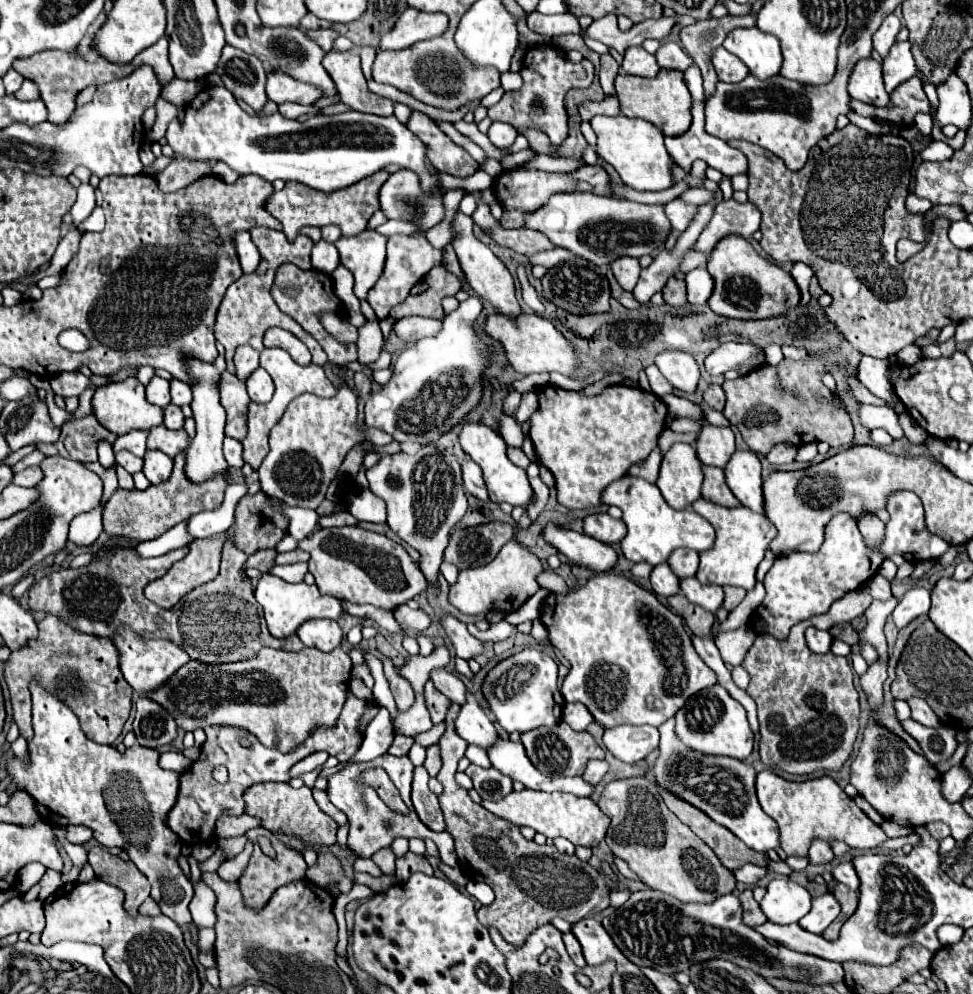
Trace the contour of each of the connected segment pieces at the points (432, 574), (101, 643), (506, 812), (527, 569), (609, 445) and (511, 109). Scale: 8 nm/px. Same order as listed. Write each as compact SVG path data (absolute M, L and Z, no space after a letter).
M422 446L416 454L386 454L366 472L370 490L388 506L388 526L392 532L418 550L418 566L434 588L440 590L438 572L444 548L448 546L450 530L468 510L468 500L462 486L462 468L452 450L440 452L436 446Z
M50 614L38 622L38 630L40 632L34 640L34 646L26 646L26 650L14 650L4 670L14 706L14 722L18 724L20 736L26 740L34 738L30 712L32 696L28 684L36 680L46 686L48 692L56 694L70 710L74 710L74 714L80 718L82 732L90 740L98 744L112 744L120 736L132 706L132 686L124 682L124 676L120 672L118 648L108 638L70 630L70 626L58 622L58 618Z
M522 790L510 792L500 802L482 802L486 810L504 818L516 826L528 826L536 832L544 834L546 838L554 840L558 836L568 838L574 846L588 846L594 848L606 838L606 830L610 826L610 818L600 810L600 806L592 798L580 798L566 792L536 792L536 790Z
M510 540L506 546L502 546L498 556L490 564L460 570L458 582L450 586L450 602L464 614L486 616L490 610L500 610L504 614L516 612L524 602L528 602L540 590L536 582L536 576L540 572L544 572L544 568L538 556L518 540Z
M610 384L606 390L614 390L612 394L600 394L594 398L582 398L576 392L554 388L554 386L540 386L538 388L538 402L540 408L530 418L530 440L534 442L536 460L546 466L556 478L558 502L570 510L576 508L594 508L600 504L600 492L614 480L622 478L626 470L646 458L656 448L656 440L664 430L666 406L654 394L648 394L640 388Z
M528 46L520 74L524 78L522 88L514 92L504 92L502 100L488 108L488 118L506 122L516 130L538 128L550 138L552 144L556 146L562 144L568 136L568 112L564 108L564 94L570 88L588 88L592 84L594 78L592 62L582 60L580 64L572 64L558 46L548 48Z

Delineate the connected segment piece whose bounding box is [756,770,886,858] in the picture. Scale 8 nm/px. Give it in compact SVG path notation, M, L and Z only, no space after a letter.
M762 770L756 774L756 792L762 810L774 818L780 828L780 842L786 856L808 856L808 848L814 840L824 840L826 844L840 840L858 850L876 848L886 840L884 830L874 824L830 776L790 782L772 770Z

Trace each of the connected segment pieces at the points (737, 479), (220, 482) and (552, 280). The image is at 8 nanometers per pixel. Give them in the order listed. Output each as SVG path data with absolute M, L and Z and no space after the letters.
M736 450L724 468L726 484L742 506L756 514L764 514L764 492L760 476L760 460L752 450Z
M182 450L174 458L174 472L168 482L158 484L158 486L148 486L146 490L118 488L104 506L104 514L102 514L104 532L110 538L128 538L130 542L142 542L142 540L158 538L168 528L186 520L190 514L220 508L222 500L224 500L224 490L230 484L228 482L230 472L226 470L226 472L214 474L214 476L206 478L204 482L192 482L186 476L184 466L186 466L186 450Z
M572 258L552 266L542 278L542 296L550 300L554 306L576 316L610 310L610 284L606 278L606 270L586 258Z

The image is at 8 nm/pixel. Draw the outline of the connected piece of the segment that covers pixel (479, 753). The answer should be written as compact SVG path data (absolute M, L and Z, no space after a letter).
M468 746L468 748L466 748L466 758L468 758L472 764L482 766L482 768L490 768L490 766L492 766L490 760L488 760L488 754L486 754L482 748L478 748L478 746Z

